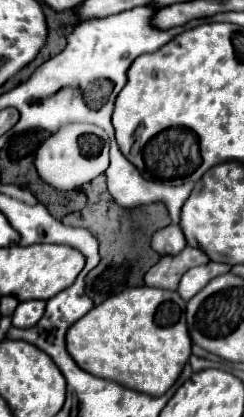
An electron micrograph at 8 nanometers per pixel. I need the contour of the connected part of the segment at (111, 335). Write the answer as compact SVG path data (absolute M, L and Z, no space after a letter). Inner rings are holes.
M127 288L87 312L67 332L67 352L89 374L105 380L113 380L129 390L149 396L163 396L179 378L183 366L191 356L191 338L183 318L185 302L177 292L161 288Z

